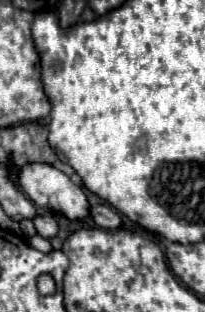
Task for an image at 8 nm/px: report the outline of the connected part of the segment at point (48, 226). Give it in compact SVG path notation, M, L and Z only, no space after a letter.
M45 214L45 216L37 216L37 218L33 220L33 224L35 224L37 232L39 232L43 238L53 238L53 236L59 232L59 226L57 226L55 218L49 216L49 214Z

